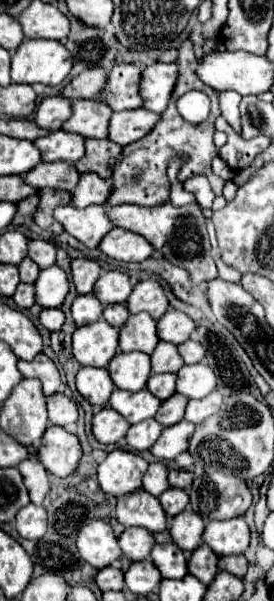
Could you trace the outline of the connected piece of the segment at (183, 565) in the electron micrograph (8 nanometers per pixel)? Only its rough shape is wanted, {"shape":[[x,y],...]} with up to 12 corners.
{"shape":[[173,543],[155,545],[151,561],[161,577],[187,575],[187,559]]}

